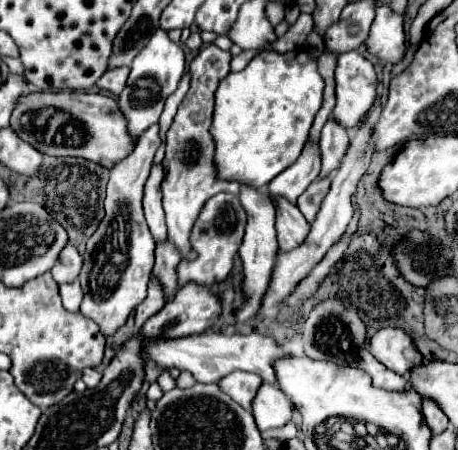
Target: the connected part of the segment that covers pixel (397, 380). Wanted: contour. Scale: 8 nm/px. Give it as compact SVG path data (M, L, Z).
M325 299L317 307L313 307L307 321L303 323L303 351L307 357L363 369L371 375L373 385L381 389L389 391L405 389L405 377L389 371L383 363L379 363L365 347L365 337L367 337L367 327L357 315L355 307L347 307L347 303L343 303L341 299Z

